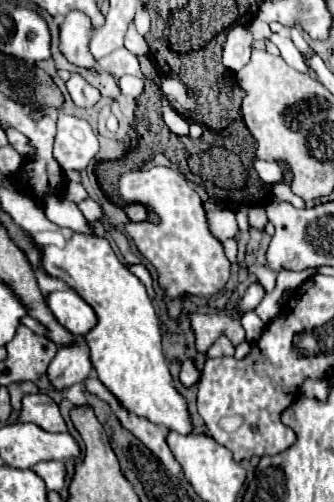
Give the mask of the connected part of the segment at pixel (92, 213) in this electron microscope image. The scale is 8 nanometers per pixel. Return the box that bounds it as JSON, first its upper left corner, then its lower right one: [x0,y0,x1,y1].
[78,198,102,222]

